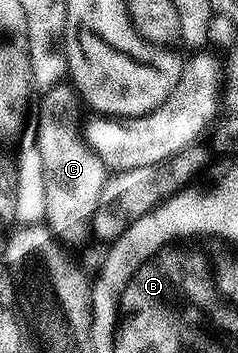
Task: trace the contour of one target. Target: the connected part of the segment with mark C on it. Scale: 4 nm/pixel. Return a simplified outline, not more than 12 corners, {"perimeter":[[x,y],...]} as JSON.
{"perimeter":[[76,86],[40,95],[44,221],[66,247],[93,229],[110,171]]}

